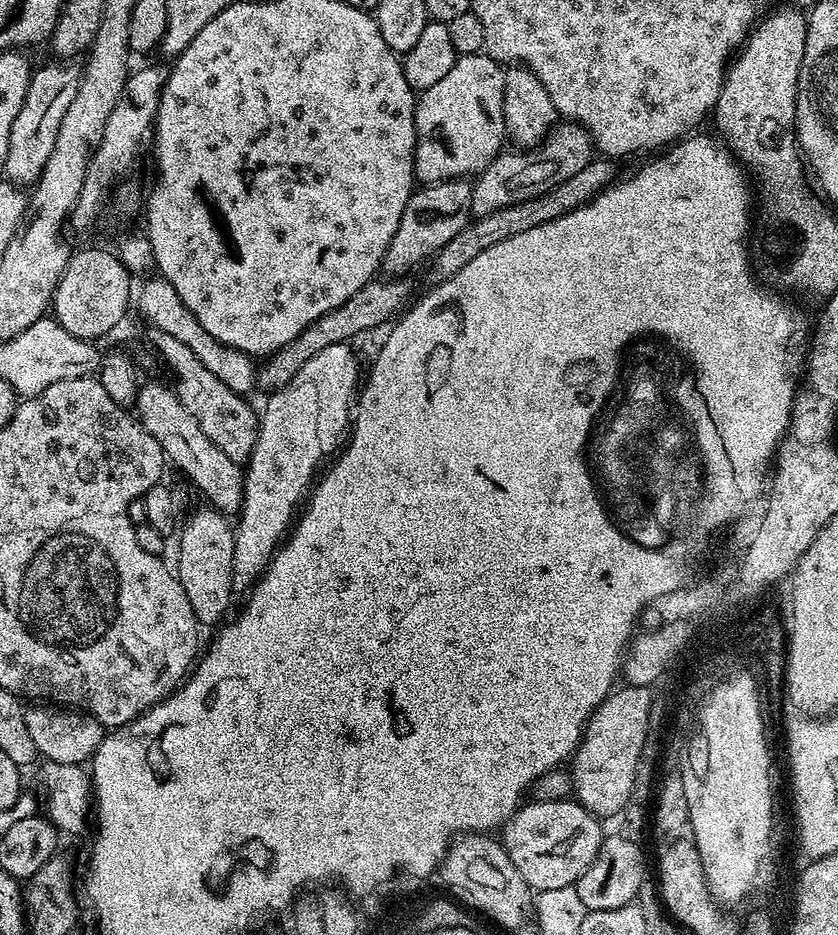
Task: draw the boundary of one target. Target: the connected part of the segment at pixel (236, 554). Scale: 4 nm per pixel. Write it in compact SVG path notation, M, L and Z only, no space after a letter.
M334 343L320 350L294 374L294 378L282 388L275 389L263 410L261 409L255 446L244 470L243 502L234 528L234 552L231 554L231 588L235 597L243 597L263 576L282 537L293 521L297 506L305 497L312 476L324 454L333 450L336 442L341 443L347 433L356 393L362 372L358 370L358 360L347 343Z

